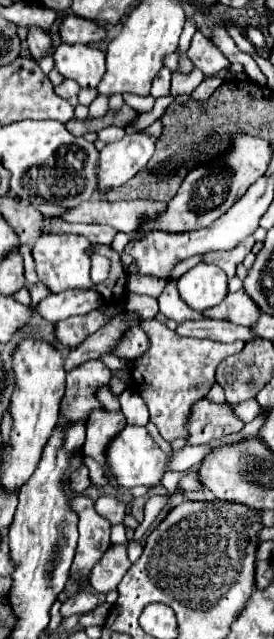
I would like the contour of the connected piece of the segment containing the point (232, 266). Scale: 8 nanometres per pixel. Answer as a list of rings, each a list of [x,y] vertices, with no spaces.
[[[249,237],[249,239],[245,239],[243,243],[239,243],[231,251],[211,251],[211,253],[205,253],[205,263],[219,265],[227,273],[227,277],[231,279],[231,277],[235,277],[237,265],[247,257],[247,253],[251,253],[253,243],[255,243],[255,239]]]

